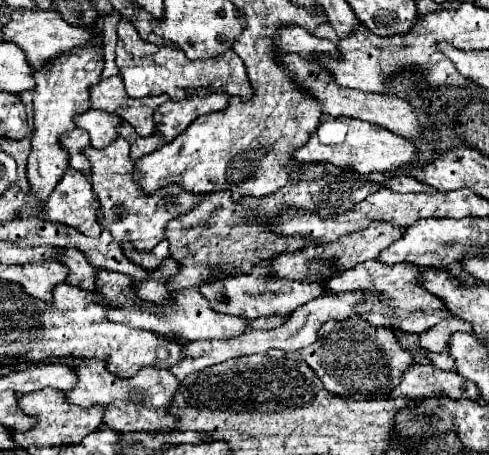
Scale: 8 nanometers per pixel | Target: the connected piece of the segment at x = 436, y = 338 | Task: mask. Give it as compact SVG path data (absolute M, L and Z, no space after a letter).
M460 318L444 320L436 324L434 328L430 328L428 332L420 334L420 346L428 352L444 352L444 346L448 346L450 332L472 332L472 324Z

